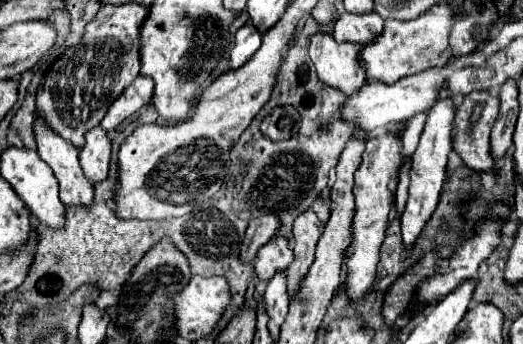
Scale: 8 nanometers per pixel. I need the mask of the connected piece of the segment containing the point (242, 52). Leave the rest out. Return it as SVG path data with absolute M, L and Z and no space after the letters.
M245 24L243 28L237 30L235 34L235 46L229 54L229 68L237 70L241 68L261 46L261 36L263 34L255 34L255 30L251 30L251 24Z

